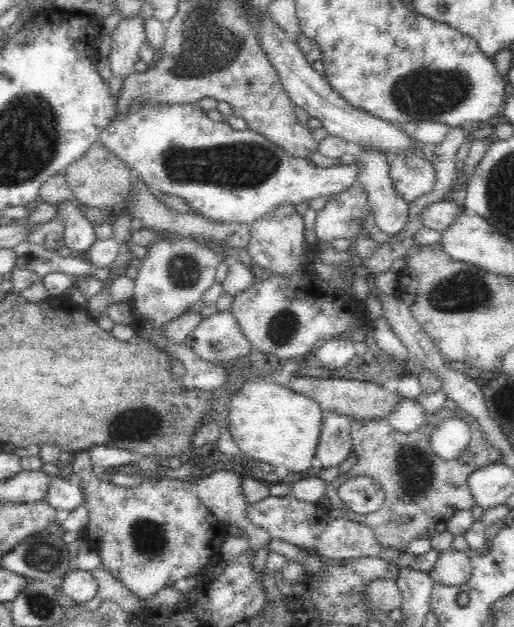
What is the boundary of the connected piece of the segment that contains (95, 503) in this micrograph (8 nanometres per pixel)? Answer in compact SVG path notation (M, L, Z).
M87 451L74 452L74 458L74 472L80 481L84 503L89 512L83 540L98 554L99 568L114 575L130 593L139 599L150 598L162 588L174 586L177 580L190 576L200 577L207 567L216 562L220 550L218 542L224 526L200 502L196 490L188 481L165 478L142 481L132 488L116 486L99 478L99 471L91 464Z

